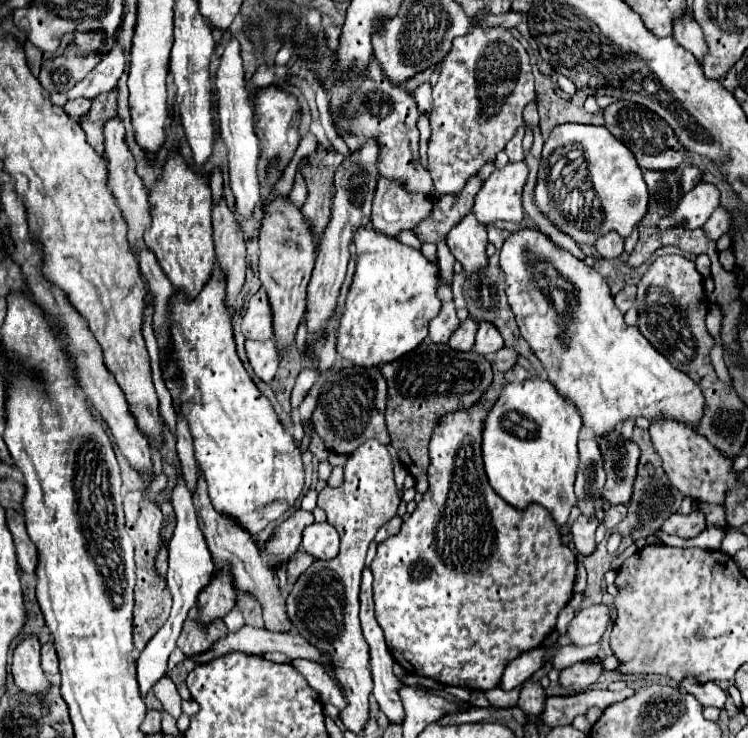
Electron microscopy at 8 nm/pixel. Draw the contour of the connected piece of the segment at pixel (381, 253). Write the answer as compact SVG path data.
M361 226L355 234L357 246L357 266L355 276L347 294L345 312L339 322L337 330L337 350L341 358L349 360L357 366L377 366L389 360L401 358L405 352L417 348L427 336L429 320L435 318L441 310L441 300L437 296L437 282L439 282L439 266L427 260L421 250L413 246L405 246L399 240L377 232L375 228Z

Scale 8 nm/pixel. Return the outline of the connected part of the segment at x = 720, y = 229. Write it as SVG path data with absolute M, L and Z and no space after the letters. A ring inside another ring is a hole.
M719 206L713 214L711 214L711 218L709 218L709 222L705 224L705 230L709 232L709 236L713 236L713 240L717 240L723 232L727 232L731 228L731 214L729 214L729 210L725 208L725 206Z

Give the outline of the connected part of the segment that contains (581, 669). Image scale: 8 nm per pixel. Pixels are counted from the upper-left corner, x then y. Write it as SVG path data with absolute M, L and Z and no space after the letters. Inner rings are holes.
M577 662L565 670L561 670L559 676L559 684L565 688L575 688L577 690L585 690L589 688L593 682L597 682L597 678L603 674L603 666L597 662Z

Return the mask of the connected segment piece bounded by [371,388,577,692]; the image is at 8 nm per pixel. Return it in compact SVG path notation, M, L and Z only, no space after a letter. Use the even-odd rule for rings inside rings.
M489 388L485 394L485 400L477 404L477 408L471 408L469 412L457 412L449 414L441 424L437 424L433 432L433 440L429 446L429 456L431 456L431 466L429 466L429 490L423 494L423 500L417 504L415 512L403 522L399 534L387 538L377 546L377 556L371 562L371 572L375 576L373 582L373 596L375 596L375 618L379 626L385 632L387 648L395 662L399 662L409 674L415 676L425 676L431 680L437 680L439 684L449 684L449 686L461 686L461 688L471 688L471 690L493 690L499 686L501 676L505 666L521 656L523 652L531 648L539 648L543 640L555 630L557 614L567 606L567 602L573 596L573 584L577 576L577 560L575 552L563 544L561 532L553 516L539 504L529 504L527 508L519 510L511 504L507 504L501 496L495 494L495 490L489 486L485 470L483 470L483 460L481 460L481 420L485 418L487 404L497 400L497 392Z

